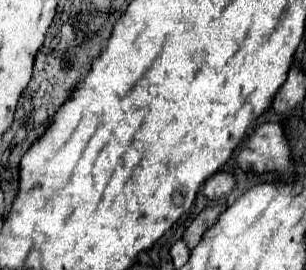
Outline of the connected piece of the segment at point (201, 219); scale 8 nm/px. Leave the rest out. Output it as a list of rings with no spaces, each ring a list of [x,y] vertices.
[[[213,205],[213,207],[203,209],[203,211],[193,219],[193,223],[187,227],[187,231],[185,231],[185,235],[183,235],[183,239],[189,243],[191,249],[199,243],[201,235],[217,221],[217,217],[219,217],[219,213],[221,213],[223,209],[225,209],[225,205]]]

